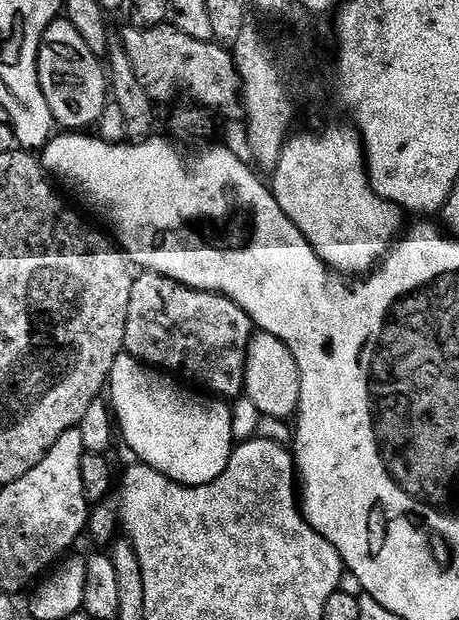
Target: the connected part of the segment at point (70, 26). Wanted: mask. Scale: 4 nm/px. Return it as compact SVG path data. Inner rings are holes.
M66 17L55 20L47 29L43 37L43 50L41 52L41 78L43 92L47 104L51 107L54 122L60 123L63 129L87 129L90 123L98 124L109 104L109 71L104 60L99 60L99 55L92 43L85 38L78 27Z

